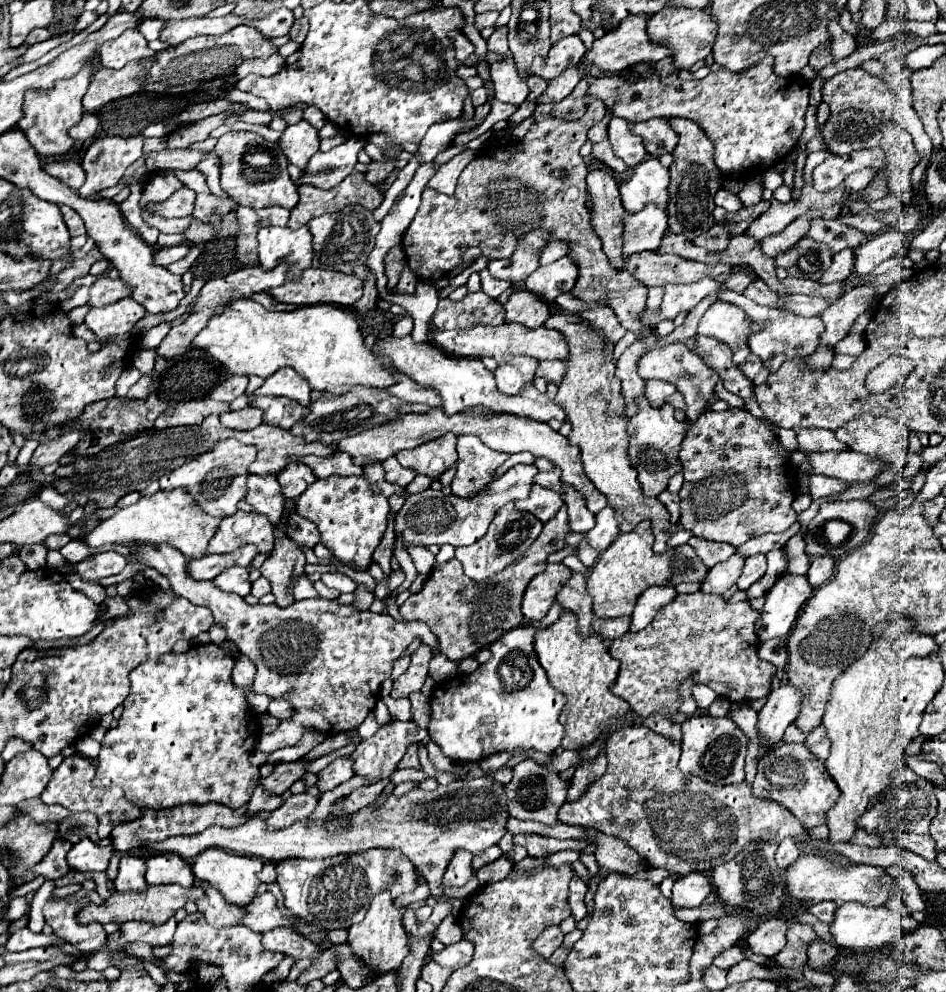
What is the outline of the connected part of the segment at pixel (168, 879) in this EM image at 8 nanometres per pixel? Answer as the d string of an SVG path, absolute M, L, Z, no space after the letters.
M157 853L147 859L145 879L149 885L167 885L177 883L181 887L193 887L195 875L191 865L173 853Z

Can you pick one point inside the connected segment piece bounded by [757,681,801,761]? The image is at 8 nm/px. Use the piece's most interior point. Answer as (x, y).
(784, 702)

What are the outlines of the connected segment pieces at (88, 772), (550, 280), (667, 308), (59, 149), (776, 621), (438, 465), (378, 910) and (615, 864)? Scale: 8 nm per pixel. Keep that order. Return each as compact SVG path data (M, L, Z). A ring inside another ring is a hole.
M79 753L65 757L63 763L53 771L53 779L49 781L49 787L41 793L41 801L47 805L63 805L69 811L91 811L95 813L101 823L105 821L105 825L109 823L111 827L119 823L117 813L121 813L121 819L127 819L127 801L123 797L123 791L119 787L111 787L111 789L95 789L91 787L91 779L95 775L95 763ZM107 815L107 817L101 817Z
M563 257L551 265L539 267L533 275L529 275L523 285L537 293L541 299L545 301L553 301L557 295L561 293L569 293L571 287L577 281L577 265L573 263L573 259Z
M701 279L691 284L667 284L664 286L661 311L645 311L643 323L655 327L663 319L675 319L681 311L691 311L703 297L717 291L721 285L713 279Z
M85 65L73 79L57 81L51 91L29 91L25 101L25 117L19 121L19 129L25 133L29 143L35 147L39 155L63 155L69 149L73 149L75 139L69 137L69 129L81 121L83 105L81 99L87 93L87 87L91 83L93 67Z
M789 575L777 579L777 583L767 593L767 603L761 609L761 619L757 623L757 635L761 641L769 641L773 637L785 637L803 603L813 595L813 587L809 585L805 575Z
M447 433L441 439L433 439L415 449L399 451L395 457L403 467L413 469L415 473L421 475L429 475L431 479L437 479L441 473L445 473L449 467L455 465L457 461L455 443L457 437Z
M381 891L377 897L373 897L373 903L361 923L355 923L349 927L349 947L355 955L359 955L359 961L365 963L365 967L373 975L383 975L389 971L397 971L409 953L407 947L407 933L401 925L401 911L393 905L389 891Z
M601 833L595 839L595 845L597 847L595 856L600 870L623 871L627 875L633 875L645 869L643 859L627 843L623 843L617 837L609 837Z

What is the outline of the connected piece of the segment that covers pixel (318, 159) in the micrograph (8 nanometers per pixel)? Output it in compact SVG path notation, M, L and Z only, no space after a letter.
M351 137L343 145L323 153L317 151L309 165L303 169L303 177L295 181L295 185L313 185L321 189L333 189L347 175L353 173L357 165L357 153L363 149L367 141L361 137Z

